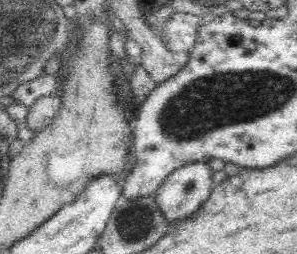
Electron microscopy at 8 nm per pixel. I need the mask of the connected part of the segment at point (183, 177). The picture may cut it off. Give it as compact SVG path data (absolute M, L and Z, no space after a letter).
M206 162L185 163L172 171L157 189L155 202L168 223L189 219L207 199L213 183Z

